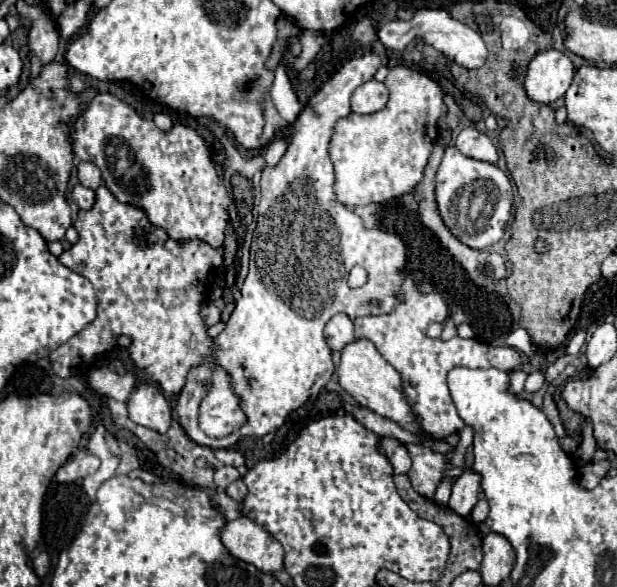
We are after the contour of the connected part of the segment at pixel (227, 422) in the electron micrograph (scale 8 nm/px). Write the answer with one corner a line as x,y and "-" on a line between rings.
214,369
212,385
200,407
200,429
210,437
224,437
244,423
236,395
228,387
228,375

